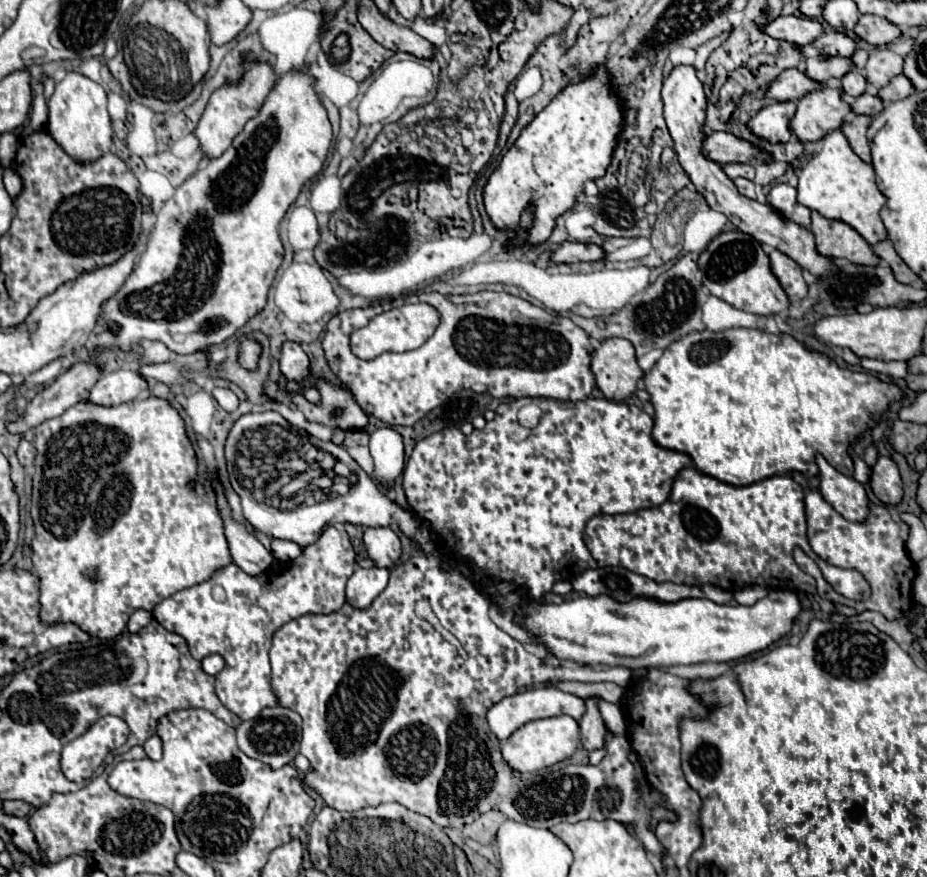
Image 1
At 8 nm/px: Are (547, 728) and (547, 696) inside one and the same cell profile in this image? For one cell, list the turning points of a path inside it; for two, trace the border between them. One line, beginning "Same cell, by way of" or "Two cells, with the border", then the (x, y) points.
Two cells, with the border (502, 743), (516, 729), (530, 721), (536, 721), (536, 719), (570, 715), (570, 717), (579, 722)

